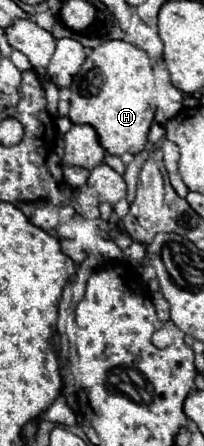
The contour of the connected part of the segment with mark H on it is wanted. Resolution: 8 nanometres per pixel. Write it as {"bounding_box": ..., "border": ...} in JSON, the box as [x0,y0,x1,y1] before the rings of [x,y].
{"bounding_box":[68,40,154,156],"border":[[[108,40],[82,64],[80,72],[74,76],[70,90],[70,114],[68,118],[74,124],[90,124],[96,128],[98,140],[106,152],[114,156],[138,154],[146,148],[148,130],[154,118],[154,74],[152,60],[140,48],[124,40]]]}

